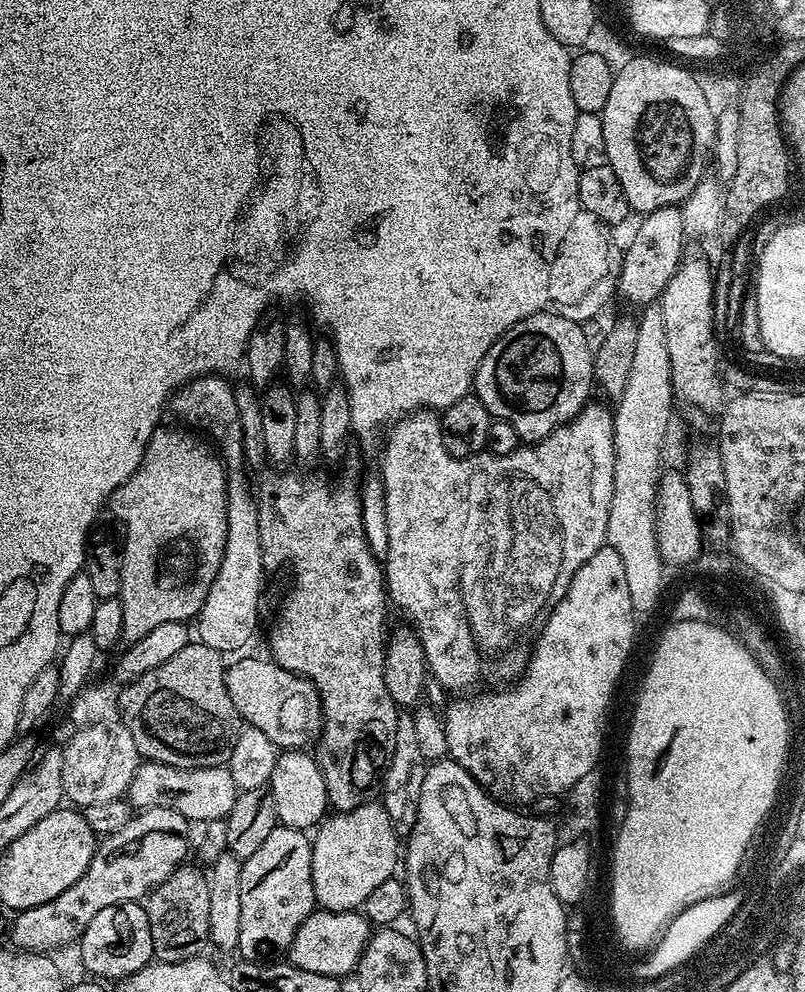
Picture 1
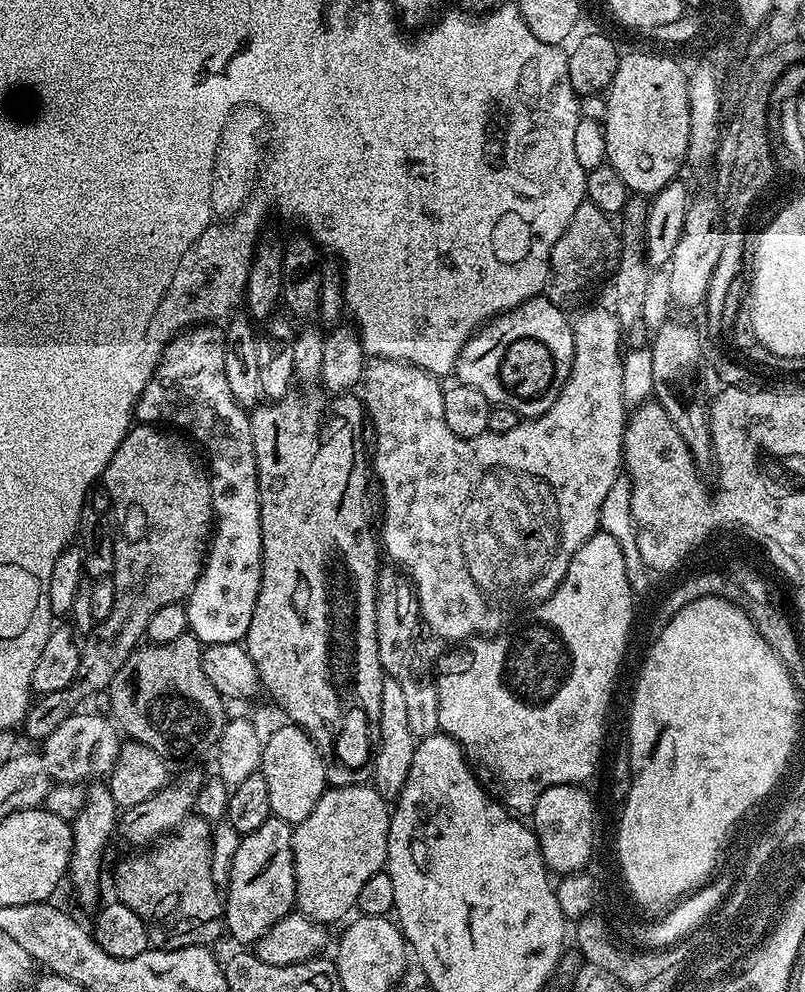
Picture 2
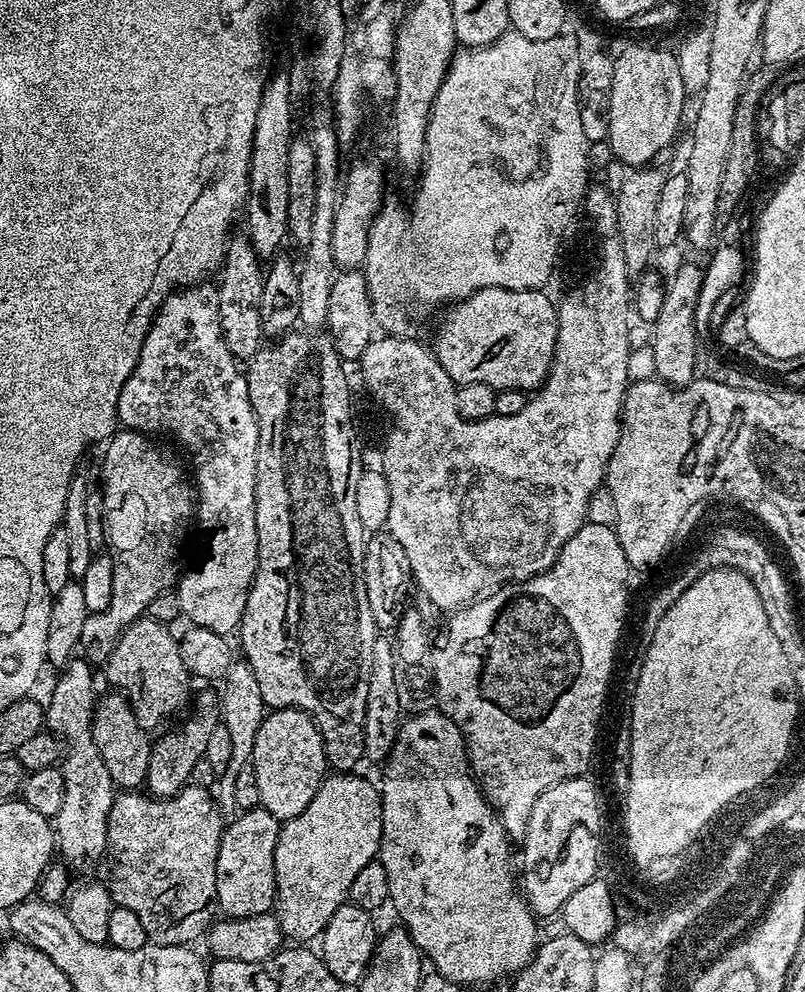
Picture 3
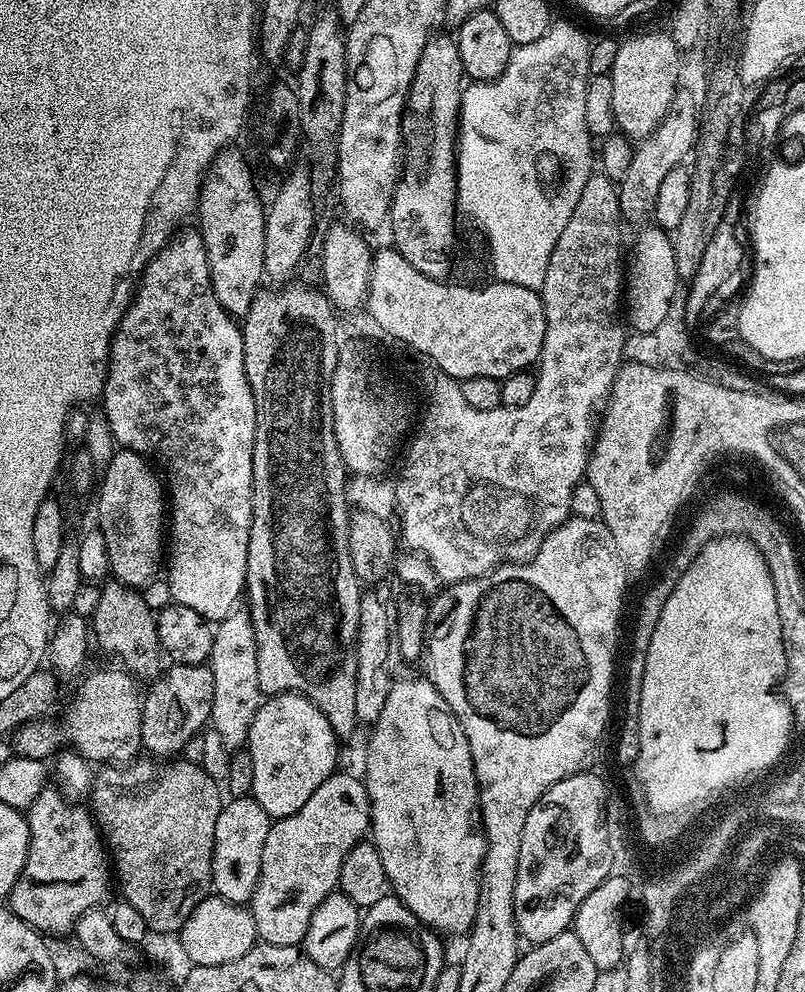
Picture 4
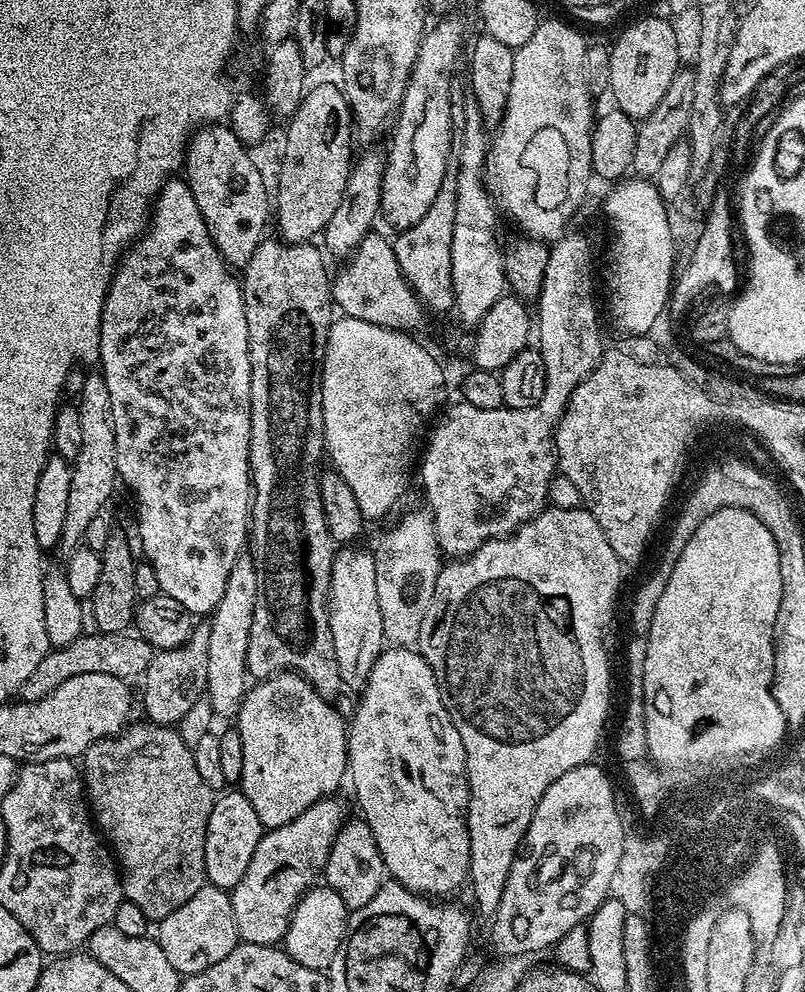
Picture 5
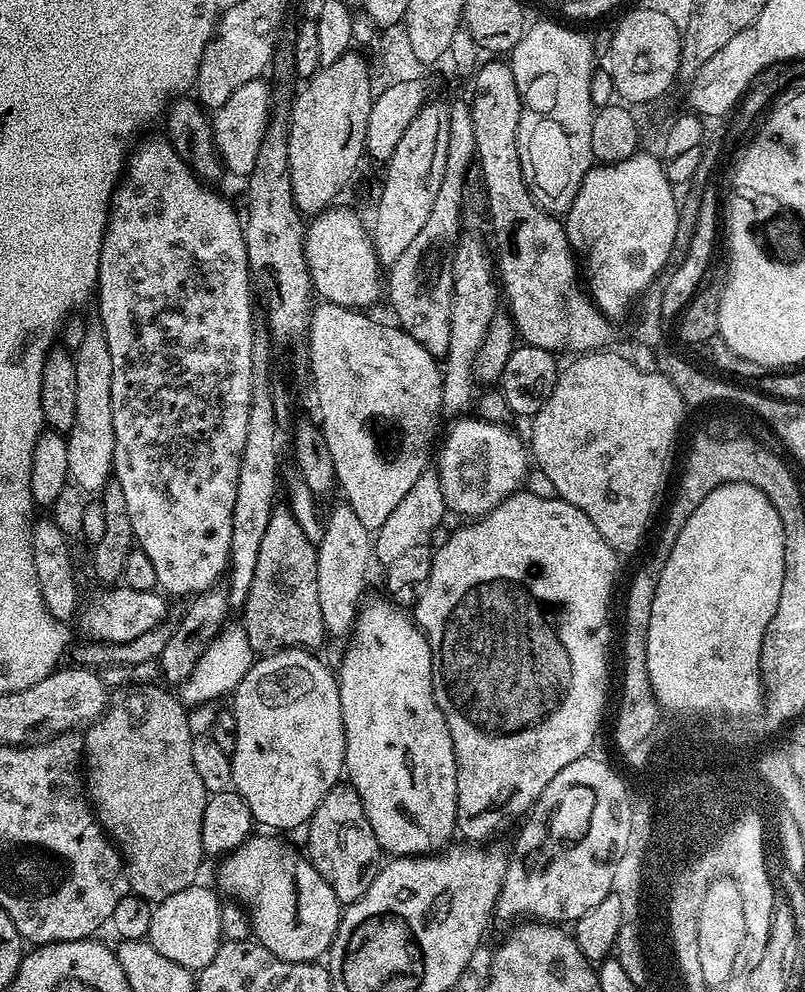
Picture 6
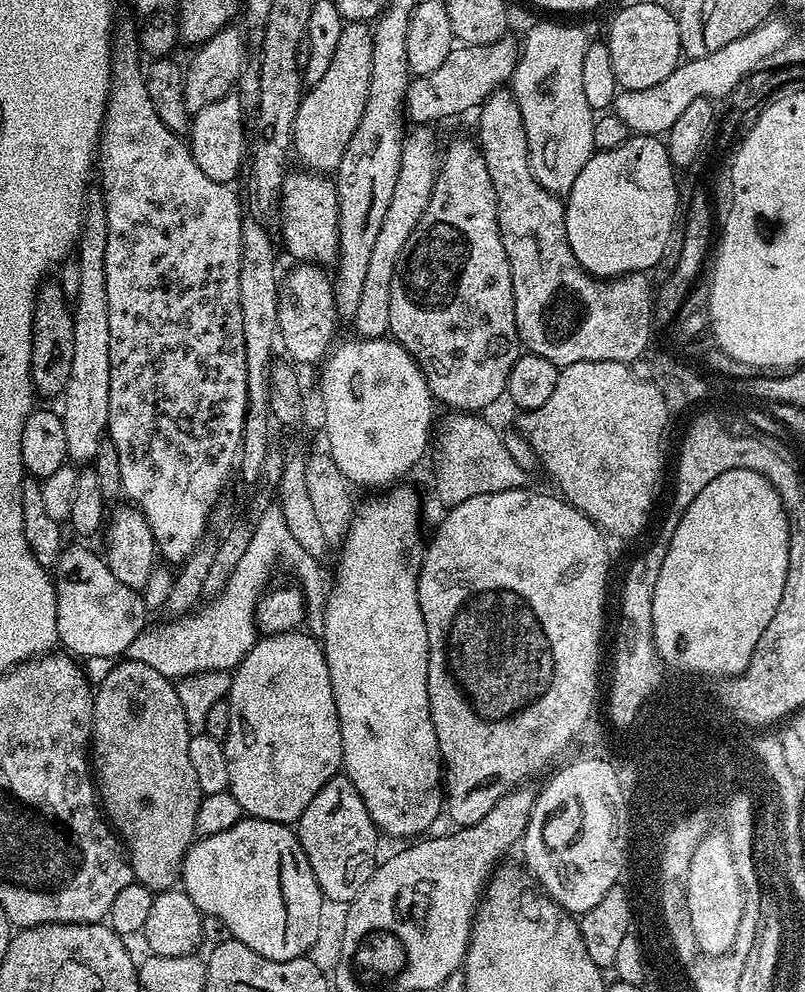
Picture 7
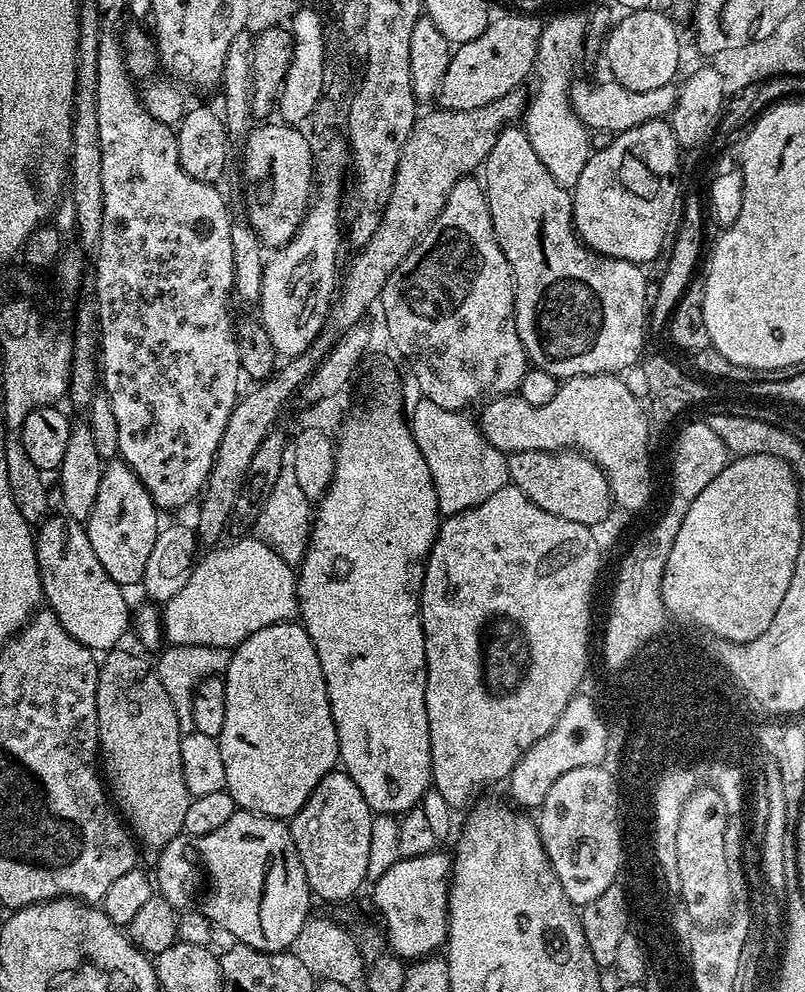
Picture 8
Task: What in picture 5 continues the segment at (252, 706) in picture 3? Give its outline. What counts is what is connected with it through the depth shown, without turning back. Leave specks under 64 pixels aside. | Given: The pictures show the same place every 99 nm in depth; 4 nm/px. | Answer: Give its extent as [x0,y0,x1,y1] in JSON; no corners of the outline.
[206,554,259,718]

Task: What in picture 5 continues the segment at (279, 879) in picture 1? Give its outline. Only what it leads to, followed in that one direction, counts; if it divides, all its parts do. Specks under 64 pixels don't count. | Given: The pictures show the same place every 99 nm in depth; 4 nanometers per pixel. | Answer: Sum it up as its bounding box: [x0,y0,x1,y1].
[204,790,266,890]

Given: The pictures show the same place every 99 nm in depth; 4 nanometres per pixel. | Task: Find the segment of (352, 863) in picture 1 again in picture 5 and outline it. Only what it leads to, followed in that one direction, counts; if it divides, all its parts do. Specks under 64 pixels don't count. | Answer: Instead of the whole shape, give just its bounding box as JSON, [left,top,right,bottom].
[229,795,344,946]

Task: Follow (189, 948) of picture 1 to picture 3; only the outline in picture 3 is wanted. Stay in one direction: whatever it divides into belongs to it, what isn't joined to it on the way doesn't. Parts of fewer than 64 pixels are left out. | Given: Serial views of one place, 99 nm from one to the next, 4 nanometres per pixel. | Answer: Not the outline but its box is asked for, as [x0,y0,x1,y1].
[106,783,225,946]

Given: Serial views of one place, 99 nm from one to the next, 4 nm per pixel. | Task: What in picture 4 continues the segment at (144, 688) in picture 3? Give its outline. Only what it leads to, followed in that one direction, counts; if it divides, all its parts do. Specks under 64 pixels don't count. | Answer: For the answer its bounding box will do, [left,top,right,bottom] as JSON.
[90,578,162,678]

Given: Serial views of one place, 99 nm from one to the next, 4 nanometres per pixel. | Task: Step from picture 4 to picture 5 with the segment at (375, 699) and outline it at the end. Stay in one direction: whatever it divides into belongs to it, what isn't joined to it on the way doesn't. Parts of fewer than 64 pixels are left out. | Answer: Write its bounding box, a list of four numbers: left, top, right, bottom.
[328,546,386,694]

